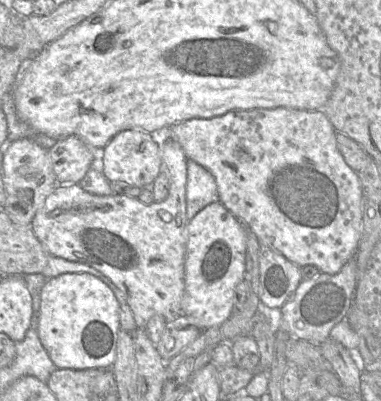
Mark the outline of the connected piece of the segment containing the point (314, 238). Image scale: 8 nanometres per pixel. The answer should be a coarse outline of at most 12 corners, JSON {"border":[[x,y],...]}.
{"border":[[322,110],[170,127],[261,245],[336,274],[362,189]]}

